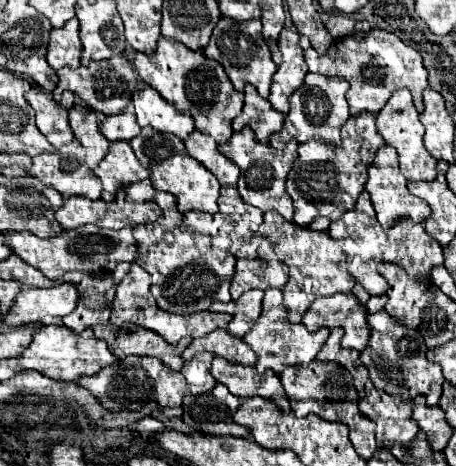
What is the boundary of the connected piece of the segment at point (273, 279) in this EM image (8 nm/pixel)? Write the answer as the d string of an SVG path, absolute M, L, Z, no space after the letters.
M236 260L236 272L232 276L230 294L232 300L238 300L246 288L282 288L286 284L286 274L280 262L264 264L260 260Z

